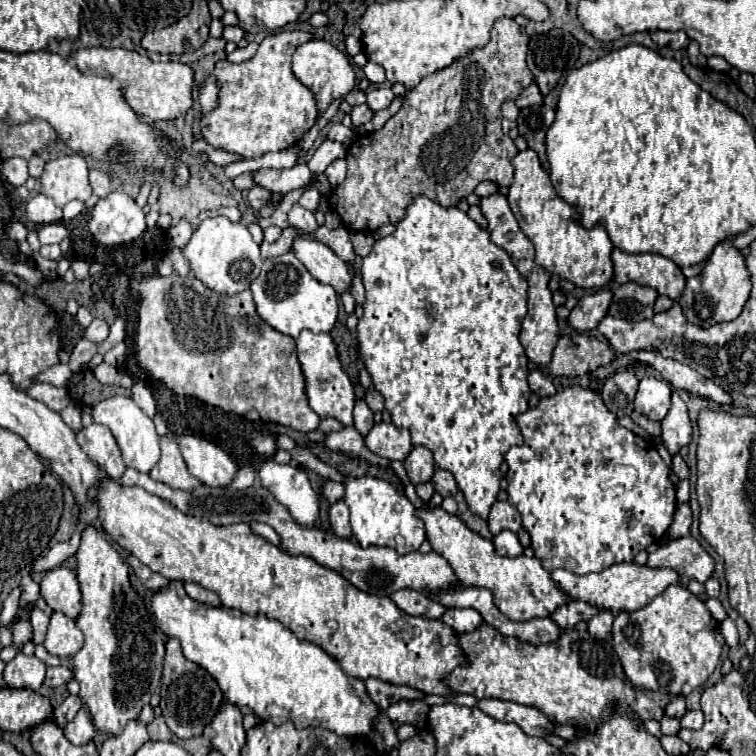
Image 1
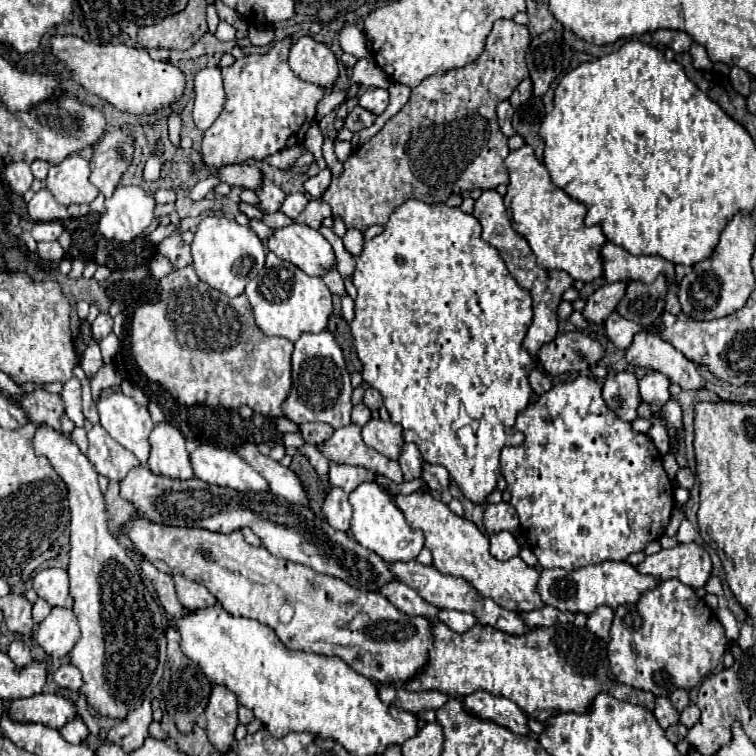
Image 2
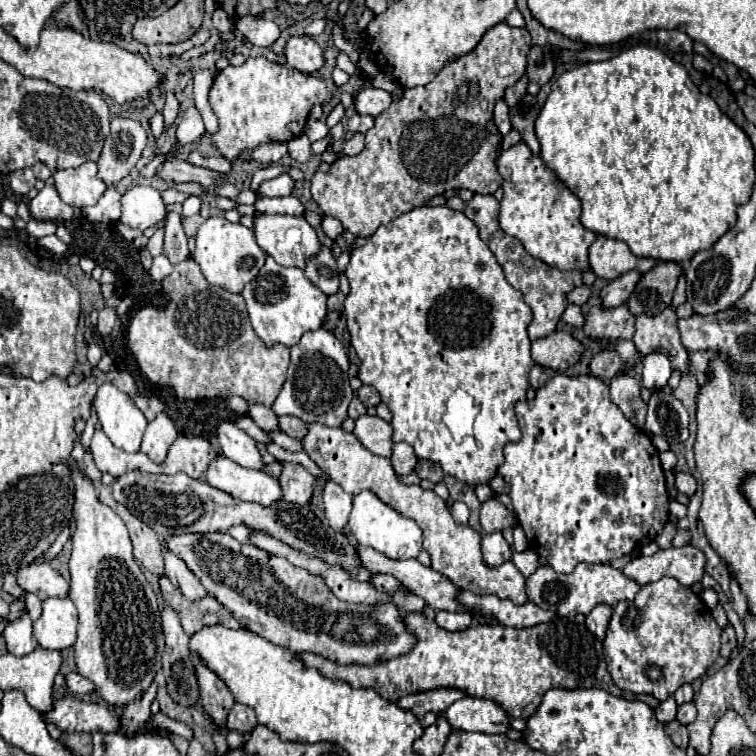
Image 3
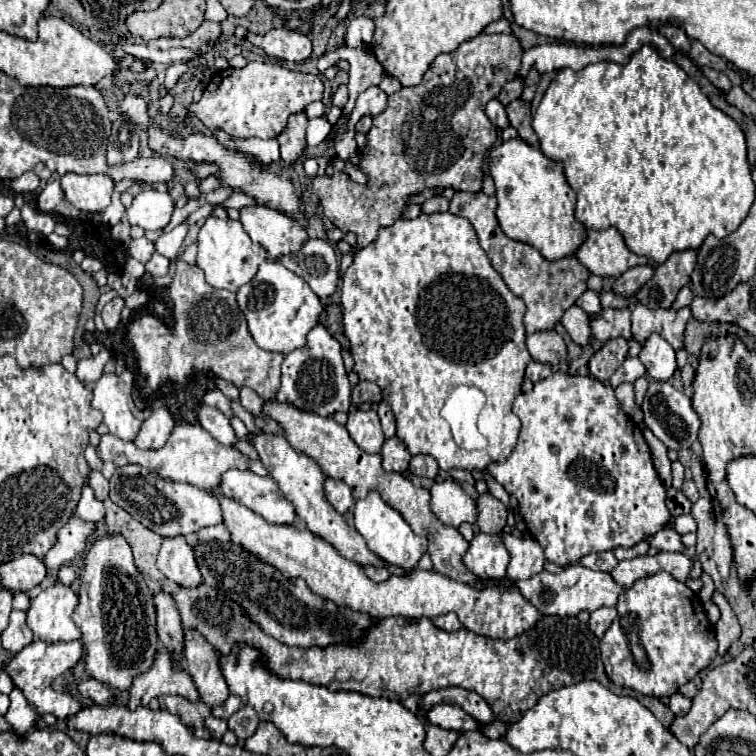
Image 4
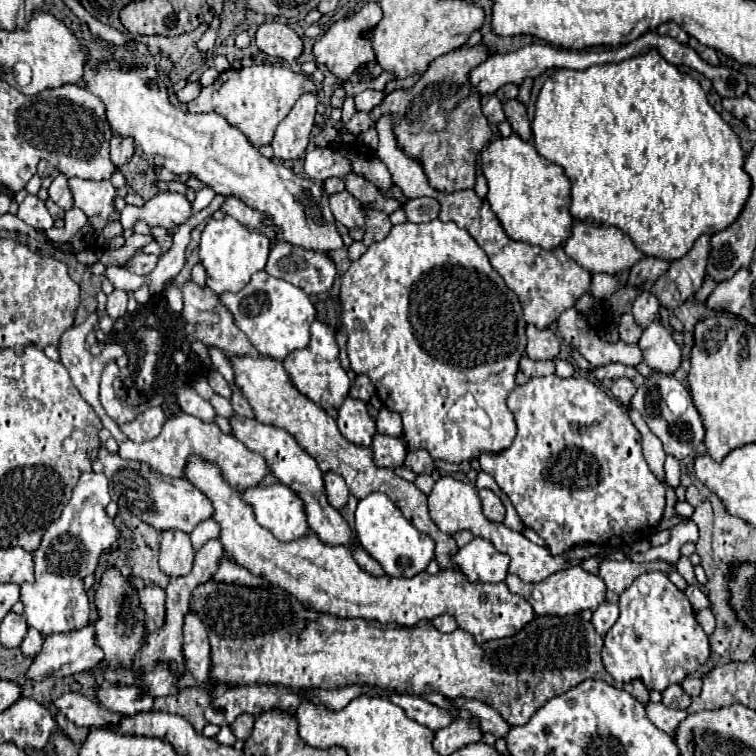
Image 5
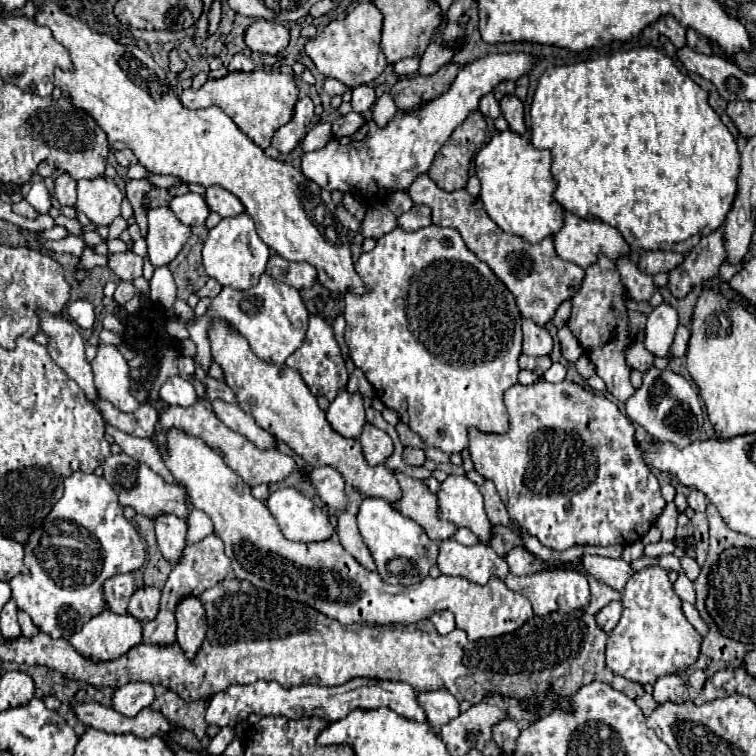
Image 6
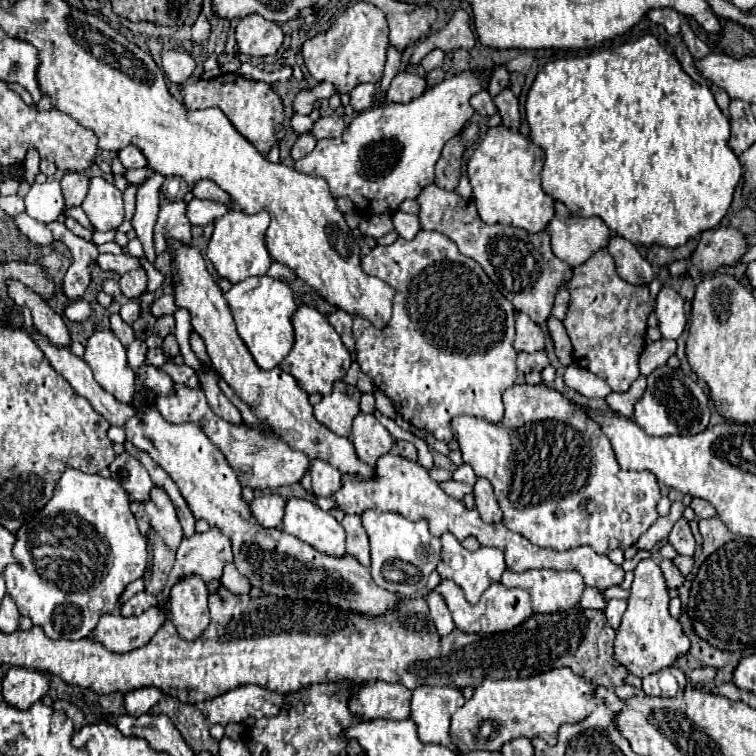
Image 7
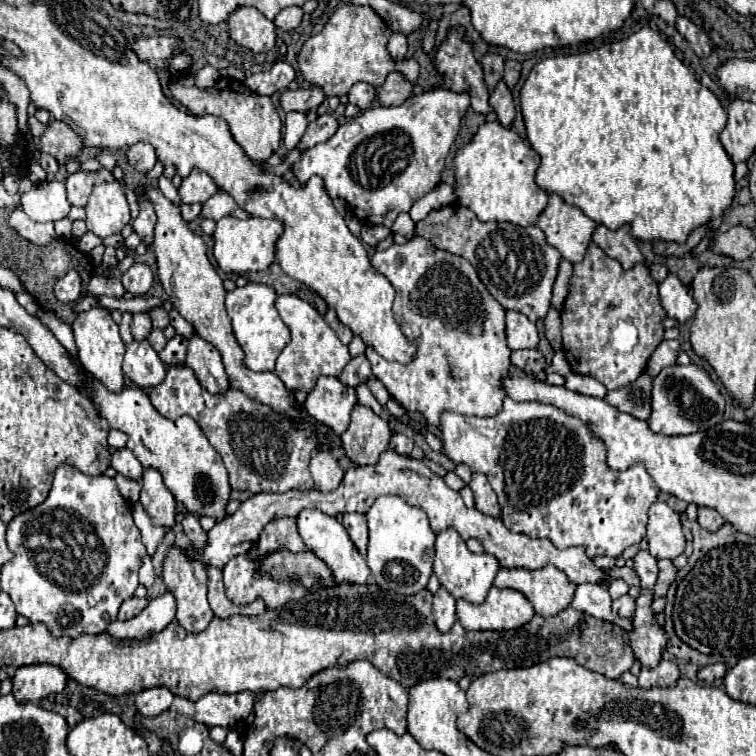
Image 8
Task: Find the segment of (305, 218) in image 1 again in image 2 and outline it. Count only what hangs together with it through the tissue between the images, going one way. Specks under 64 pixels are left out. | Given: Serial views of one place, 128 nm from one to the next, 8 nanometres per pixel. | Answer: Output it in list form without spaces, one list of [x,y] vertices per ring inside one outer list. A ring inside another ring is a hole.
[[[276,212],[276,214],[264,214],[264,222],[266,222],[270,228],[284,228],[284,226],[292,224],[292,218],[288,218],[288,216],[282,214],[282,212]],[[320,226],[318,232],[332,244],[334,254],[336,254],[336,262],[338,262],[338,268],[336,268],[336,270],[340,272],[340,276],[342,276],[342,278],[352,278],[356,260],[354,260],[354,256],[344,248],[342,238],[338,238],[338,236],[332,232],[332,228],[326,228],[326,226]]]

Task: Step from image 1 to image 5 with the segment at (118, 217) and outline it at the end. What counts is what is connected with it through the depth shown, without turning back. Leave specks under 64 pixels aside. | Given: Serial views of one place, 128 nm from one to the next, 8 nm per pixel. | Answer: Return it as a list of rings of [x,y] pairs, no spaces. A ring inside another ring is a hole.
[[[160,192],[146,200],[142,206],[126,206],[120,214],[124,228],[134,228],[138,220],[144,220],[150,228],[176,228],[192,216],[192,206],[184,194]]]

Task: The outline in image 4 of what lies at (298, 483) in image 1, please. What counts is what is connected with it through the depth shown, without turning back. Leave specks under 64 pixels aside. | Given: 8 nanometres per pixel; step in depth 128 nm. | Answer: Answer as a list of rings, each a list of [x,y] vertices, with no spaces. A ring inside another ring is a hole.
[[[202,404],[198,408],[198,422],[204,430],[208,430],[220,444],[224,446],[236,446],[238,444],[238,436],[230,424],[230,420],[218,412],[216,408],[210,408],[206,404]]]

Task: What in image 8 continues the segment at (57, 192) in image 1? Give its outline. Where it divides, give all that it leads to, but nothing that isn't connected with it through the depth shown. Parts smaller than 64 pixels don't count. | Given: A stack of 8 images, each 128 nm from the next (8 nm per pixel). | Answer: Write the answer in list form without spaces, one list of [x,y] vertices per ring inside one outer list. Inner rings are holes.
[[[102,182],[98,184],[86,204],[86,224],[88,230],[106,238],[120,234],[120,230],[130,222],[128,202],[120,182]]]

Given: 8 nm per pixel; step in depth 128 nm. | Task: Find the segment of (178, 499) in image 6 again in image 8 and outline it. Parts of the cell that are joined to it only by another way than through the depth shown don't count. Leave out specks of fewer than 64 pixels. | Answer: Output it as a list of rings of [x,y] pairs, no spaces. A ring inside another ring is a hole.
[[[128,448],[116,450],[116,452],[112,454],[112,468],[114,468],[118,474],[130,478],[130,480],[140,480],[140,478],[142,478],[142,472],[144,472],[142,464],[138,462],[138,458],[136,458]]]

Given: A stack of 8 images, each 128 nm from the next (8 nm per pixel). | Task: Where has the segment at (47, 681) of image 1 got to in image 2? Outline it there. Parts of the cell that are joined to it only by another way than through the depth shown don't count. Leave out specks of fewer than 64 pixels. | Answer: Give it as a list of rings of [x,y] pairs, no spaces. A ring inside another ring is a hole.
[[[64,664],[54,672],[54,682],[62,688],[70,688],[70,690],[80,690],[82,686],[82,676],[80,670],[72,664]]]

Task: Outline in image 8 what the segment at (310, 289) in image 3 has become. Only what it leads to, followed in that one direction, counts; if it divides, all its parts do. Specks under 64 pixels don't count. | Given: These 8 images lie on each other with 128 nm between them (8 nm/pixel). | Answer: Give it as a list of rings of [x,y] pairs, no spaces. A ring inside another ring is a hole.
[[[248,282],[246,286],[228,292],[225,297],[225,306],[231,319],[234,336],[246,354],[244,364],[254,372],[274,370],[278,354],[290,340],[288,326],[282,322],[280,314],[276,312],[276,306],[274,306],[276,296],[278,296],[276,290],[266,284]],[[260,342],[262,342],[262,348],[260,348]]]

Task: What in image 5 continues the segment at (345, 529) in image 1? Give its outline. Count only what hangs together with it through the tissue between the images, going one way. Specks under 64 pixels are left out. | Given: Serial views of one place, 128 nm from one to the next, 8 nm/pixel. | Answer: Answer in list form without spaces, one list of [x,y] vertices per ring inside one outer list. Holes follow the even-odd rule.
[[[326,472],[324,474],[324,484],[326,484],[326,496],[328,496],[328,502],[336,508],[336,510],[342,510],[348,502],[348,488],[346,488],[346,482],[340,474],[336,472]]]

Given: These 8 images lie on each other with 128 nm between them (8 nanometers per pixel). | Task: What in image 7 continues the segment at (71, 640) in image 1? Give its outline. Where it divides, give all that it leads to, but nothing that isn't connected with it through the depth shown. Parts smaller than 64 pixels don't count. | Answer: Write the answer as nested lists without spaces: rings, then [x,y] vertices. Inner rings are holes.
[[[68,468],[62,474],[52,500],[40,512],[40,520],[28,522],[18,530],[14,558],[18,564],[6,568],[4,580],[20,614],[28,616],[54,640],[82,640],[90,636],[102,614],[116,614],[120,610],[118,598],[126,584],[142,578],[148,564],[148,542],[140,534],[136,518],[130,512],[130,500],[116,480],[102,478],[100,474],[88,476]]]

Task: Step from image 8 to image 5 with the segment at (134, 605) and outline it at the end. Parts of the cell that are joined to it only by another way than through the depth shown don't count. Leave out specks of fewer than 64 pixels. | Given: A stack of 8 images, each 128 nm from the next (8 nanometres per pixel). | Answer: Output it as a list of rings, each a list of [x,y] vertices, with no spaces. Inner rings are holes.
[[[146,586],[138,594],[146,610],[146,630],[160,630],[164,626],[164,590],[160,586]]]

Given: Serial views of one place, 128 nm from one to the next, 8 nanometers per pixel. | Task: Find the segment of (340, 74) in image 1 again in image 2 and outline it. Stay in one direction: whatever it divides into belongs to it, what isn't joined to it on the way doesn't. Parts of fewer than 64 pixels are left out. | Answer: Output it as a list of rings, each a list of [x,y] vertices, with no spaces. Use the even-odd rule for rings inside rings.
[[[310,36],[300,38],[292,46],[290,68],[294,70],[294,74],[300,80],[312,82],[312,84],[322,86],[322,88],[330,88],[338,80],[336,56],[332,54],[332,50],[326,44],[316,42]],[[313,122],[310,126],[310,129],[308,129],[306,133],[304,144],[307,150],[313,153],[315,157],[315,162],[318,164],[320,169],[324,169],[327,167],[327,164],[322,154],[323,142],[324,142],[324,137],[318,126],[318,123]]]

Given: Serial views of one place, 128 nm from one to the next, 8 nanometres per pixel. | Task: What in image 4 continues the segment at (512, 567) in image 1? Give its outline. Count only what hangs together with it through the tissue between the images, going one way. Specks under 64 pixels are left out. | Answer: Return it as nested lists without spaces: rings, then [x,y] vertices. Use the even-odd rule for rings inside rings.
[[[268,400],[264,406],[264,414],[278,420],[284,430],[286,430],[286,440],[290,442],[292,448],[296,448],[298,452],[304,452],[308,458],[316,460],[316,464],[320,466],[320,470],[324,472],[326,478],[334,478],[334,480],[342,480],[346,482],[346,486],[352,490],[354,498],[364,498],[370,490],[376,490],[382,500],[386,504],[390,504],[392,508],[396,508],[404,520],[412,526],[412,530],[416,534],[424,534],[428,538],[428,554],[432,558],[434,564],[434,572],[444,574],[452,580],[470,584],[474,588],[484,588],[486,584],[498,584],[502,588],[516,588],[516,582],[502,578],[502,580],[480,580],[474,572],[470,572],[464,564],[464,554],[468,552],[470,544],[468,540],[464,540],[464,536],[452,528],[442,524],[434,512],[430,510],[430,490],[424,488],[416,488],[408,478],[404,478],[402,474],[396,472],[384,472],[382,468],[382,456],[378,454],[366,454],[364,450],[360,450],[356,446],[356,442],[348,436],[348,430],[344,426],[340,426],[338,422],[334,422],[334,418],[320,418],[318,414],[312,412],[304,412],[298,410],[290,404],[280,404],[276,400]]]

